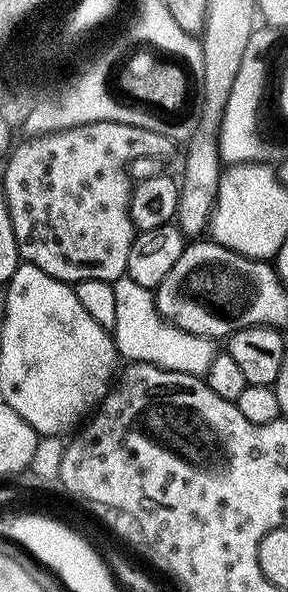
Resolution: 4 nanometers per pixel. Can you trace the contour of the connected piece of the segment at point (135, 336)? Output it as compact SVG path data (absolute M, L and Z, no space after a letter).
M127 276L112 283L114 288L115 319L111 330L112 341L116 344L116 353L129 363L145 362L158 368L174 372L186 372L197 376L207 375L218 346L213 339L203 338L186 332L174 323L168 322L158 312L153 291L134 284Z

